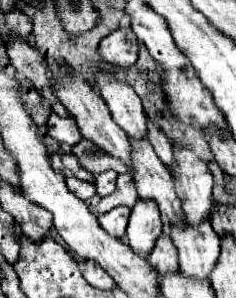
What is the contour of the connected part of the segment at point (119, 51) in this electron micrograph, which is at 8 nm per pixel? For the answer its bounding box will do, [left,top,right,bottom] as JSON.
[100,29,138,67]

